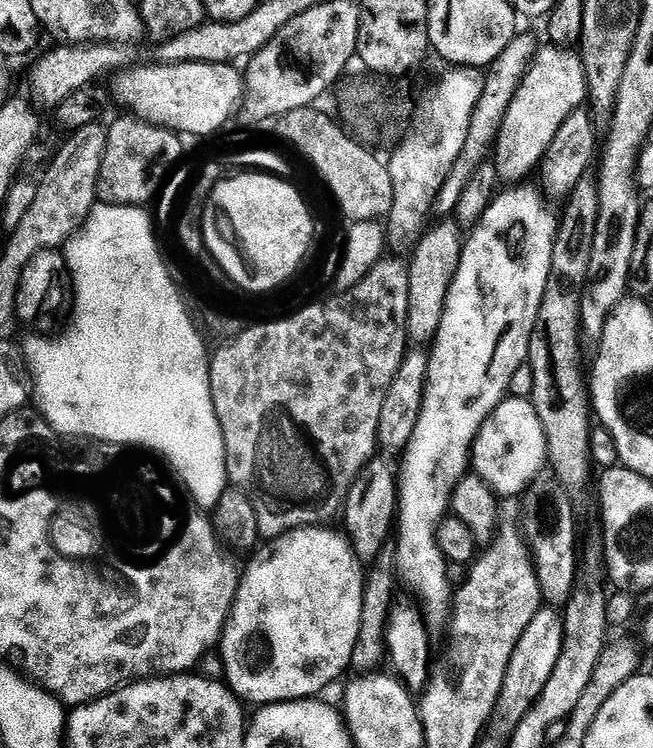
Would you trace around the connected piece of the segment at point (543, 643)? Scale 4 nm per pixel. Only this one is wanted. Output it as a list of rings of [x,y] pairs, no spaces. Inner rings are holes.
[[[542,606],[531,620],[530,626],[526,628],[525,634],[519,639],[516,653],[511,656],[502,694],[499,696],[497,714],[508,721],[513,731],[527,714],[526,707],[540,697],[557,666],[565,638],[564,619],[563,613],[557,607]]]

